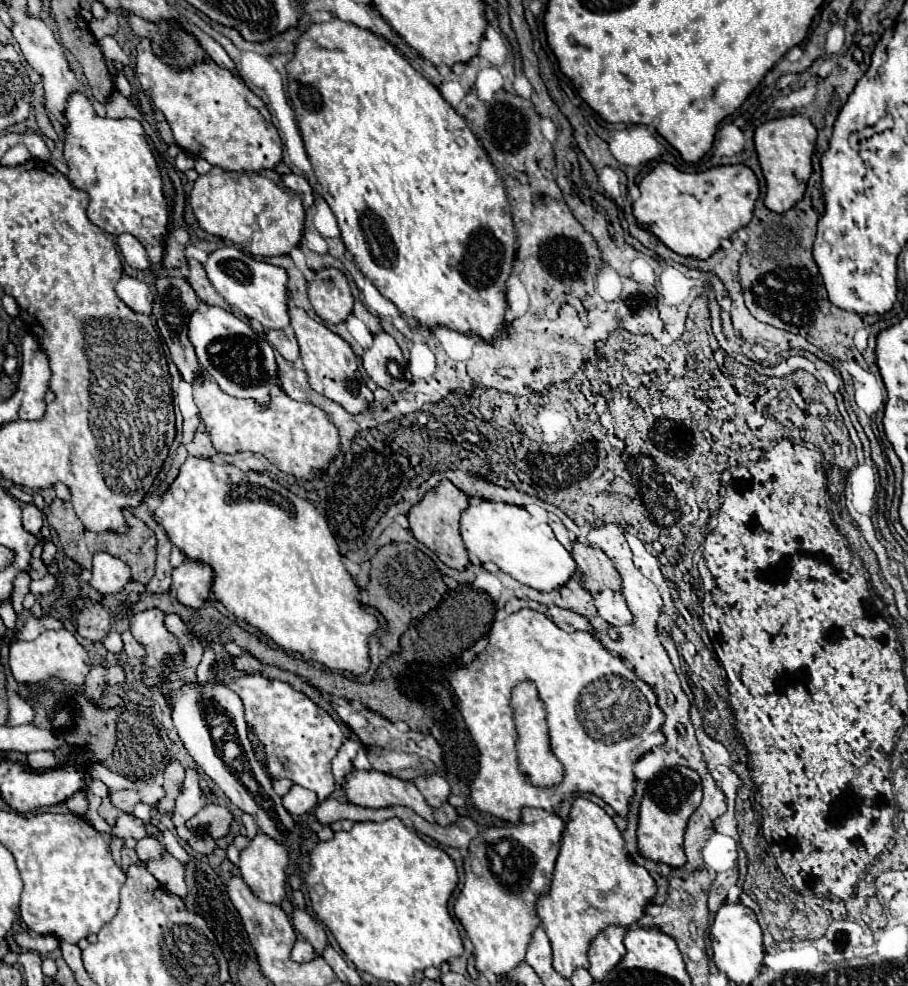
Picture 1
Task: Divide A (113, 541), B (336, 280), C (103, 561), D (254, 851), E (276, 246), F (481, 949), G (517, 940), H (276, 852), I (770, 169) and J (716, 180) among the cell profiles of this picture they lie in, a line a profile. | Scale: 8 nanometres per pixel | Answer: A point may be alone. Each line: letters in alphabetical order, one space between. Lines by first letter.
A
B
C
D H
E
F G
I
J

